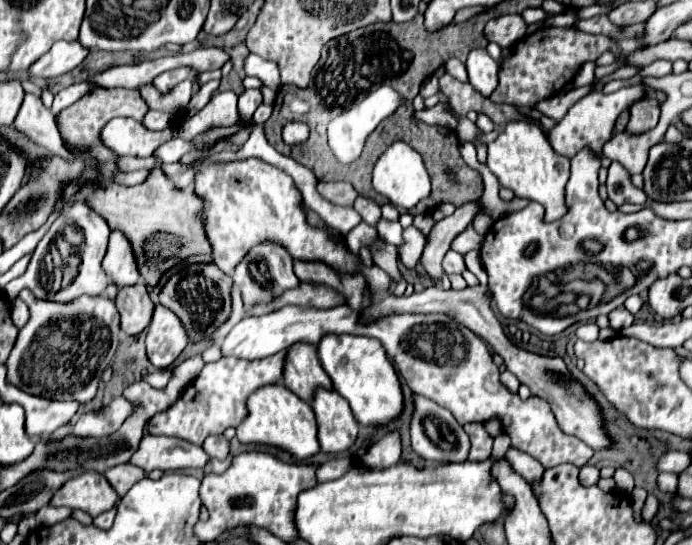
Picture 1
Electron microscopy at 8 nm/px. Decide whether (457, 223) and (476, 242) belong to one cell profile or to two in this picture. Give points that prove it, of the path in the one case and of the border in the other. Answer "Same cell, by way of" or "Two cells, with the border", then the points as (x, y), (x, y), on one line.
Two cells, with the border (450, 248), (452, 241), (459, 234), (463, 233), (463, 231), (465, 231), (465, 229), (467, 229), (467, 227), (469, 227), (470, 224), (472, 224)

